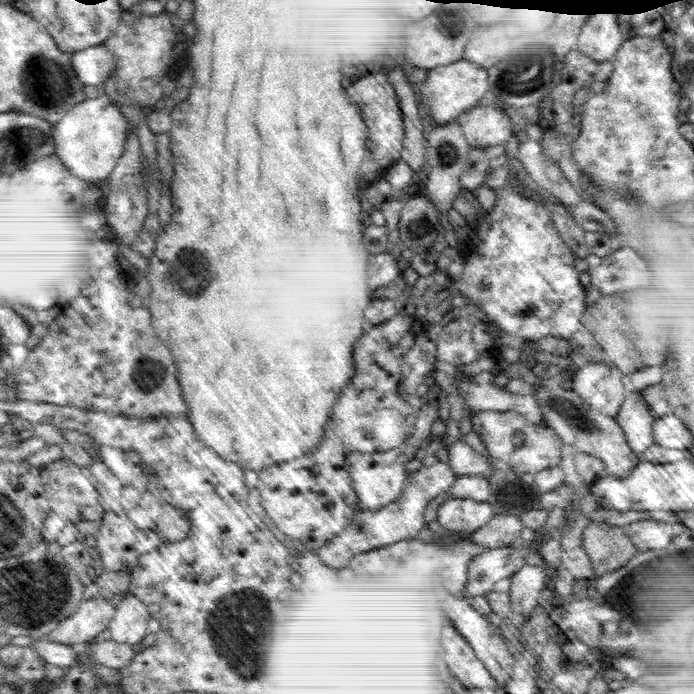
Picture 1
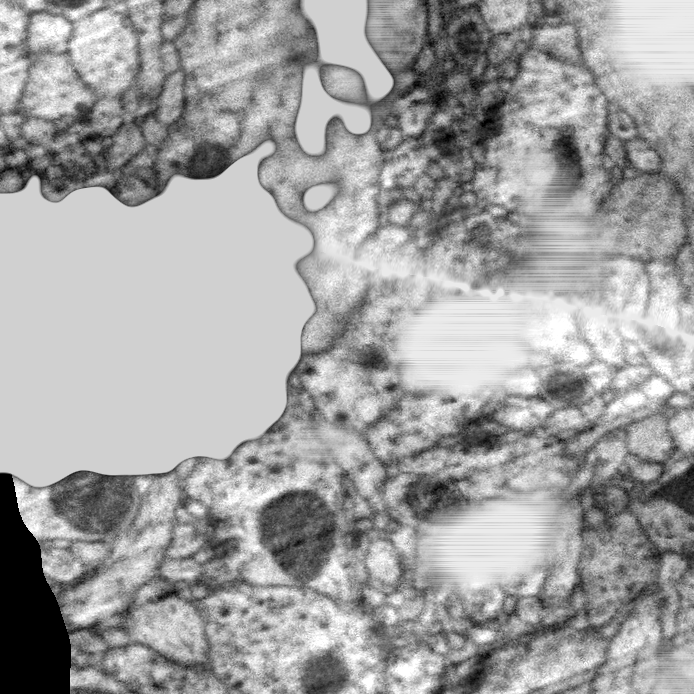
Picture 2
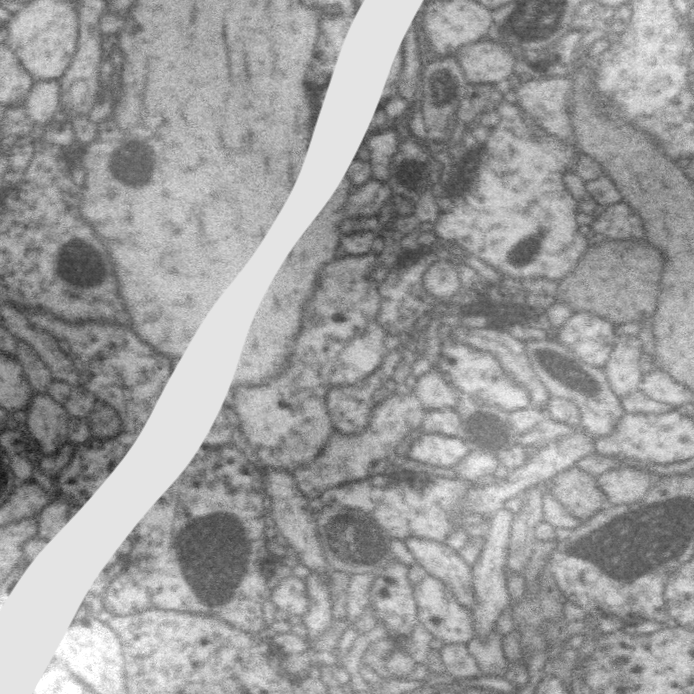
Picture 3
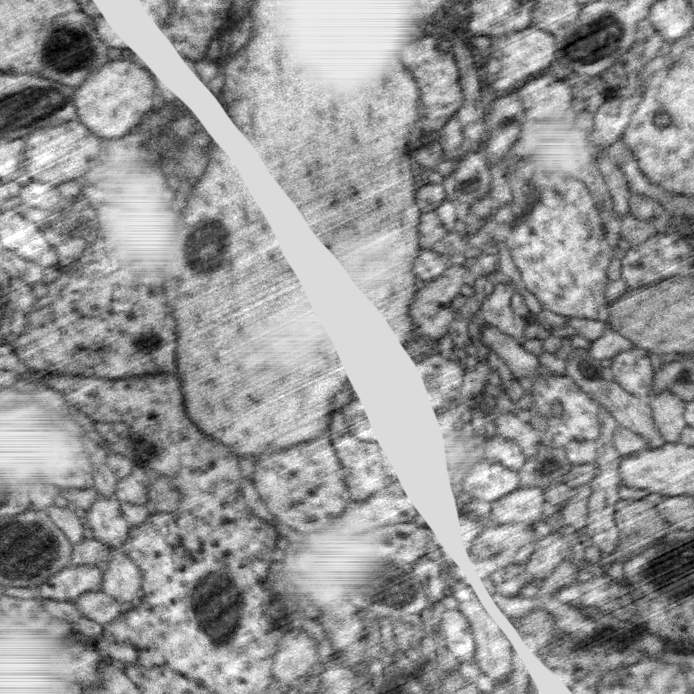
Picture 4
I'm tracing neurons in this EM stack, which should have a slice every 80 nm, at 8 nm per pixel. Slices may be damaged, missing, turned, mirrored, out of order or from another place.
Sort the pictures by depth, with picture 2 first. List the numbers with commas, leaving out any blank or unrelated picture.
2, 3, 1, 4

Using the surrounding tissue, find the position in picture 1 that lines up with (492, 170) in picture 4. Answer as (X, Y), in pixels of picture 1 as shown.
(438, 204)

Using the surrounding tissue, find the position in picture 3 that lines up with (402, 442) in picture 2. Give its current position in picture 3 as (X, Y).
(327, 475)

